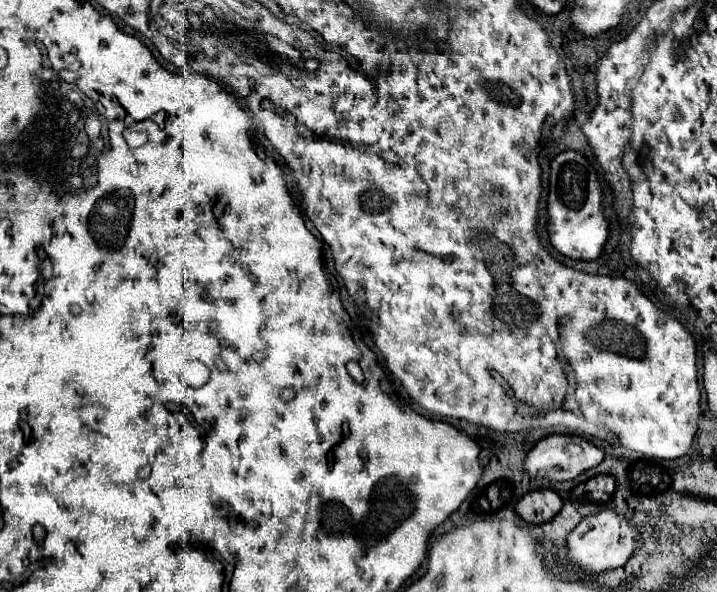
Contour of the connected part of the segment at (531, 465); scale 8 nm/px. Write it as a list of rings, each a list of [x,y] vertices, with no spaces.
[[[549,435],[541,439],[525,457],[523,469],[525,475],[535,479],[535,477],[545,477],[551,481],[569,481],[575,479],[579,473],[599,465],[603,461],[603,451],[589,441],[577,437],[577,435]]]

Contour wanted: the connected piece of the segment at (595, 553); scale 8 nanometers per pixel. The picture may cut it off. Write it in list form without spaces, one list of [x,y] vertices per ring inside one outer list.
[[[613,507],[581,519],[581,523],[567,535],[567,557],[589,573],[601,573],[605,569],[617,569],[627,563],[635,547],[639,545],[637,529]]]

